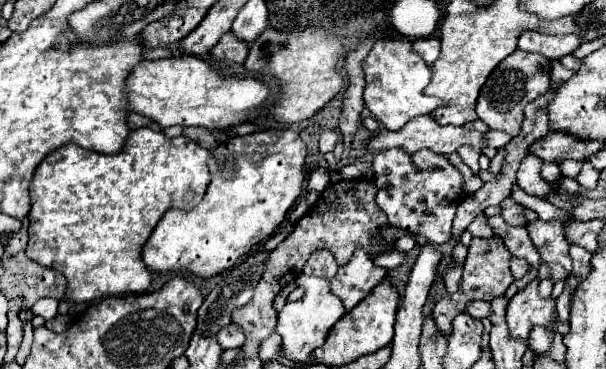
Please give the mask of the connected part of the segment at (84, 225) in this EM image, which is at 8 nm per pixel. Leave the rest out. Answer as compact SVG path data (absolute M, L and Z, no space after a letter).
M141 127L141 129L133 129L127 137L127 145L123 147L121 153L115 155L103 155L103 153L95 153L95 151L87 151L75 143L65 143L59 149L55 149L53 153L49 153L35 169L33 175L33 183L31 183L31 211L29 211L29 245L27 245L27 257L37 261L39 265L45 265L49 269L55 269L59 273L65 275L67 279L67 299L71 301L79 301L79 303L87 303L87 301L95 301L101 297L109 297L109 295L123 295L123 293L143 293L149 289L151 281L153 281L153 271L147 269L147 265L143 263L143 245L147 243L149 235L153 233L157 221L163 217L163 213L171 207L189 211L193 209L205 195L209 181L211 181L211 173L209 173L209 161L211 153L203 147L199 147L193 139L189 139L187 135L181 137L165 137L163 133L157 133L149 127Z

